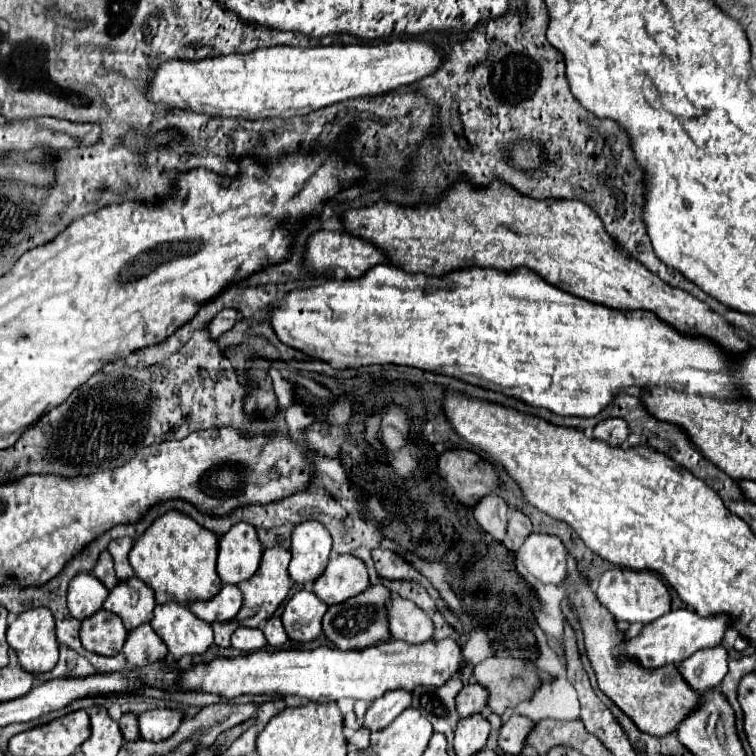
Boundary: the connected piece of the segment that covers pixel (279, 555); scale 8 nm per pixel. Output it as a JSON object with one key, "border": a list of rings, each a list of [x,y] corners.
{"border":[[[282,547],[266,549],[262,555],[260,569],[248,583],[240,583],[238,587],[244,591],[244,607],[240,609],[240,615],[228,623],[212,623],[214,629],[214,643],[220,647],[230,647],[230,637],[238,627],[262,627],[268,617],[274,615],[274,611],[286,601],[288,591],[292,587],[292,579],[288,575],[288,563],[290,563],[290,551]]]}

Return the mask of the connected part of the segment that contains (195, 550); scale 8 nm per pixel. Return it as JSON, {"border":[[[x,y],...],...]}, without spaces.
{"border":[[[168,511],[134,541],[130,565],[136,577],[154,591],[156,605],[164,605],[168,601],[190,605],[194,601],[208,601],[218,595],[222,581],[216,573],[216,557],[218,537],[212,535],[212,531],[206,531],[188,515]]]}

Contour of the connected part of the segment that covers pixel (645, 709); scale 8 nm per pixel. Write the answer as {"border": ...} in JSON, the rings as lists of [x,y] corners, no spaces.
{"border":[[[578,577],[576,593],[570,595],[570,603],[574,611],[580,615],[586,651],[592,663],[592,669],[598,677],[598,687],[604,691],[606,697],[610,697],[622,713],[626,713],[634,725],[648,735],[664,737],[678,729],[678,725],[700,707],[700,693],[692,691],[684,679],[680,679],[680,673],[676,671],[676,665],[672,667],[660,667],[660,671],[644,671],[642,667],[636,667],[636,663],[618,663],[614,659],[612,651],[616,649],[616,643],[624,641],[624,635],[618,633],[616,623],[612,621],[612,615],[606,607],[600,607],[596,601],[596,595],[590,587],[590,583],[584,577]]]}

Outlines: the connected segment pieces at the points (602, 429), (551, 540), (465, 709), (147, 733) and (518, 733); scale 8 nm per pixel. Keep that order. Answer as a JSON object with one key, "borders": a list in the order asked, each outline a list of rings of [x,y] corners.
{"borders":[[[[606,419],[600,421],[594,427],[594,437],[612,445],[612,447],[620,447],[624,445],[626,437],[628,437],[628,425],[624,419]]],[[[532,533],[520,547],[520,561],[526,569],[542,583],[562,585],[568,575],[566,565],[566,547],[554,535],[536,535]]],[[[464,685],[456,697],[456,709],[462,717],[488,711],[488,689],[482,685]]],[[[152,709],[138,715],[140,735],[146,741],[164,741],[176,733],[184,719],[180,709]]],[[[512,715],[508,721],[504,721],[498,737],[498,747],[508,755],[520,755],[522,747],[526,745],[526,739],[530,731],[534,729],[534,721],[522,715]]]]}

